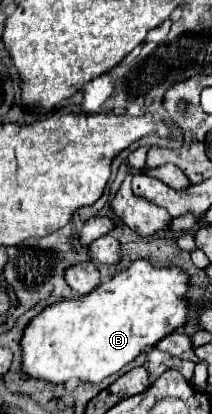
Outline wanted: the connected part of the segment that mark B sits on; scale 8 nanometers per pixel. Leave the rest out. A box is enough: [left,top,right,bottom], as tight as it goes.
[21,260,191,384]

